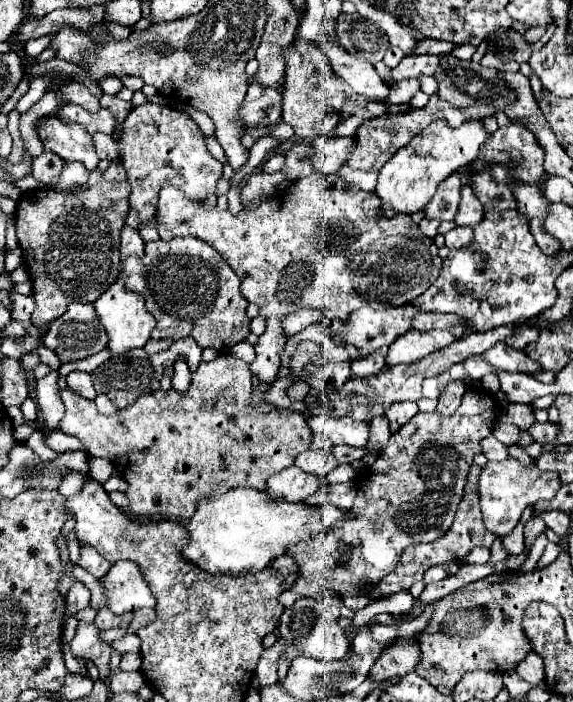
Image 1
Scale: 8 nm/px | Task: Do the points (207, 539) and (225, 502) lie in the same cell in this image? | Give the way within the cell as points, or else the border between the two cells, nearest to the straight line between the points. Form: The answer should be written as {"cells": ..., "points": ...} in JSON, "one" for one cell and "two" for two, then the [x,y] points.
{"cells":"one","points":[[216,521]]}

